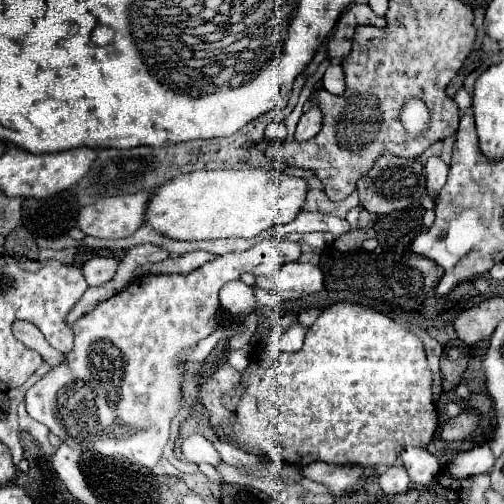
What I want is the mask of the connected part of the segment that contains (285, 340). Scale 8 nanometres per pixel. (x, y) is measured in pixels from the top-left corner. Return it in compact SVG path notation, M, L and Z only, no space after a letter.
M299 320L291 322L291 326L283 330L281 350L283 352L297 352L297 350L301 350L303 338L305 338L305 326Z

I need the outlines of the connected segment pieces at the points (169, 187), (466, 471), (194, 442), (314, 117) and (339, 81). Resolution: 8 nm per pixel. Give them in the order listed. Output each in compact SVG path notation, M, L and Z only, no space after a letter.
M247 166L241 170L191 172L167 180L159 186L147 208L147 224L157 232L175 240L217 240L217 238L253 238L275 224L287 224L303 210L309 186L297 176L277 174L261 166Z
M481 444L467 452L459 452L451 462L443 466L443 470L453 476L475 476L475 474L483 474L491 470L493 462L495 460L493 460L489 444Z
M193 434L185 439L181 446L182 453L191 462L207 462L217 466L221 462L215 446L201 434Z
M313 106L311 110L307 110L299 122L297 122L297 130L295 130L295 140L309 140L313 138L319 130L321 130L321 122L323 122L323 116L321 116L321 110L317 106Z
M331 64L323 76L323 88L331 94L341 94L345 90L343 84L343 68L339 64Z

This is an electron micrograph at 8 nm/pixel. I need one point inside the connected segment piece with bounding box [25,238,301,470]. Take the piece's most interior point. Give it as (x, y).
(116, 393)

